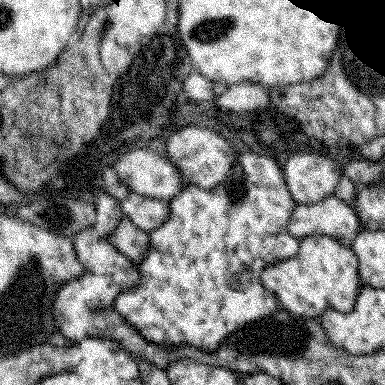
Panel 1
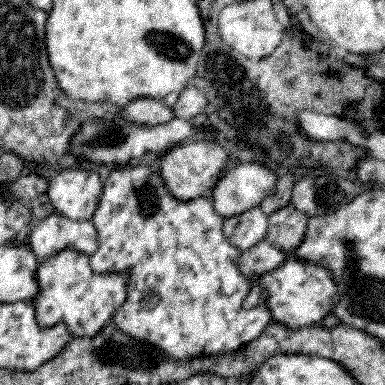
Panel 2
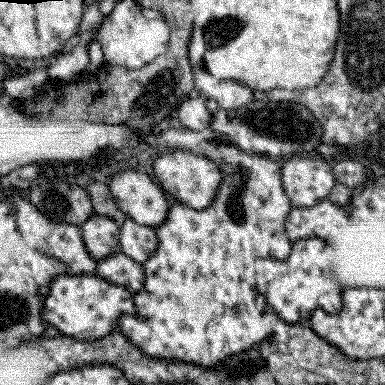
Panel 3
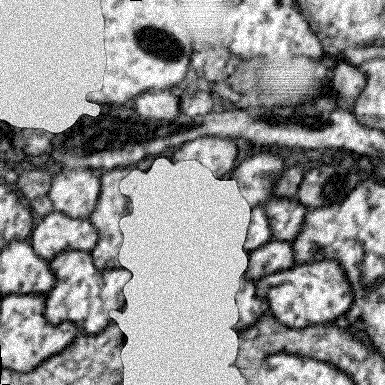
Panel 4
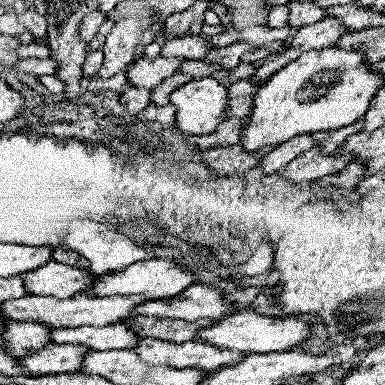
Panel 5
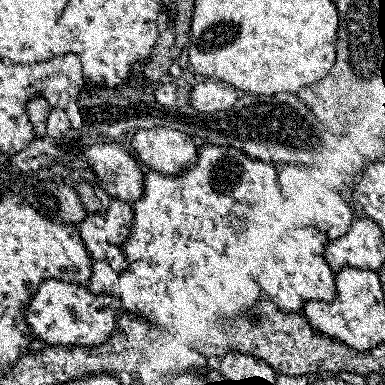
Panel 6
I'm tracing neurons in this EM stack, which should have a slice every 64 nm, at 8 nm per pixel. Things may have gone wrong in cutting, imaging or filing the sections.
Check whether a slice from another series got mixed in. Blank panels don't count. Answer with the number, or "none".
5

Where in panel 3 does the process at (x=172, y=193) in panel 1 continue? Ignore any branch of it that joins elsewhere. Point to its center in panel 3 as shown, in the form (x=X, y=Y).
(x=136, y=195)

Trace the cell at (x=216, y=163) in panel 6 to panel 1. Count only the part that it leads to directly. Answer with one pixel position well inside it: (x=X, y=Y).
(x=202, y=282)

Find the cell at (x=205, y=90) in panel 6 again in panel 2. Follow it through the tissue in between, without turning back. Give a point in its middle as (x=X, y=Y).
(x=145, y=111)

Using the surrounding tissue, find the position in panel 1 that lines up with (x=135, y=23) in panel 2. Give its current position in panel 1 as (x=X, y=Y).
(x=252, y=6)

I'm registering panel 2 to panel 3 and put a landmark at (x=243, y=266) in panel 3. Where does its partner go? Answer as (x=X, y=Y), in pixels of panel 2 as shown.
(x=143, y=254)

